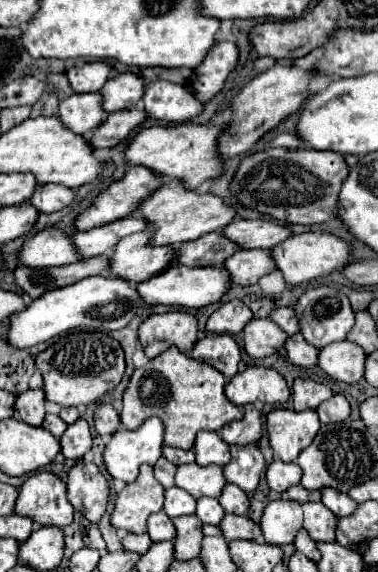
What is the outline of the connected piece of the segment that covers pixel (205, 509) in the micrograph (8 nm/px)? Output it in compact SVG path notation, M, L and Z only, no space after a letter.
M201 497L201 499L197 499L197 511L195 511L195 515L197 515L203 523L217 525L219 519L225 515L225 511L223 511L221 505L217 503L217 499L213 499L213 497Z

